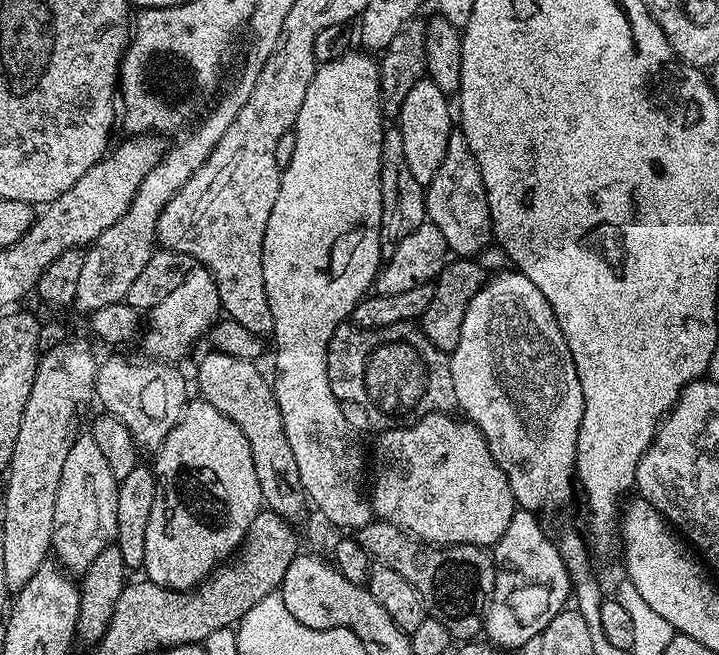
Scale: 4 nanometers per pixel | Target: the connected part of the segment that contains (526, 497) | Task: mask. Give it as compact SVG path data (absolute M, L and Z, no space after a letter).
M515 270L498 271L485 279L484 285L478 290L470 302L466 312L466 318L462 322L462 330L458 338L458 346L450 353L452 362L452 377L454 378L454 394L461 412L467 419L478 426L478 430L486 438L490 446L490 454L498 466L506 474L510 482L510 490L514 494L517 505L529 512L539 513L540 508L556 508L564 504L574 492L576 479L576 447L578 446L578 430L582 426L582 414L584 413L584 395L582 394L582 382L578 378L578 370L574 366L574 358L570 354L570 346L562 334L562 326L558 326L558 318L554 318L554 310L546 298L542 298L542 290L530 282L520 272Z

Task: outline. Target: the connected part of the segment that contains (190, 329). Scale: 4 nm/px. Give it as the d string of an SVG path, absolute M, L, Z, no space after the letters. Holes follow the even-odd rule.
M193 266L182 278L182 286L170 293L163 302L158 302L146 316L146 331L143 333L144 348L149 357L165 362L180 362L180 359L192 348L196 339L201 339L208 329L221 319L222 294L216 280L203 266ZM148 332L148 333L147 333Z

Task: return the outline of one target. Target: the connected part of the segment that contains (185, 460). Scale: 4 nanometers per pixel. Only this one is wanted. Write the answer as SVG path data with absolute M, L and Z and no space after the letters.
M203 398L189 399L188 405L184 407L184 413L180 415L180 421L170 430L170 434L166 434L166 442L162 442L159 452L155 453L154 460L156 460L156 464L154 463L156 493L154 507L150 509L150 523L146 525L146 554L142 572L147 579L153 580L158 586L175 592L186 592L209 579L212 573L244 543L246 534L250 530L250 522L254 522L254 518L262 510L264 502L262 490L258 490L258 476L254 474L254 458L250 454L250 444L246 442L246 436L242 434L242 430L238 430L238 426L234 426L234 422L230 422L230 418L226 418Z

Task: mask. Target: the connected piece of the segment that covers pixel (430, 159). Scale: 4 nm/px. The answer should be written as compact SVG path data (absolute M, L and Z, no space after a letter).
M425 78L414 86L414 90L410 90L410 94L406 94L406 102L402 102L400 107L398 127L406 162L410 166L410 174L414 174L416 181L425 186L432 181L434 174L438 174L438 166L442 166L448 139L454 130L454 112L448 109L448 100L445 92Z

